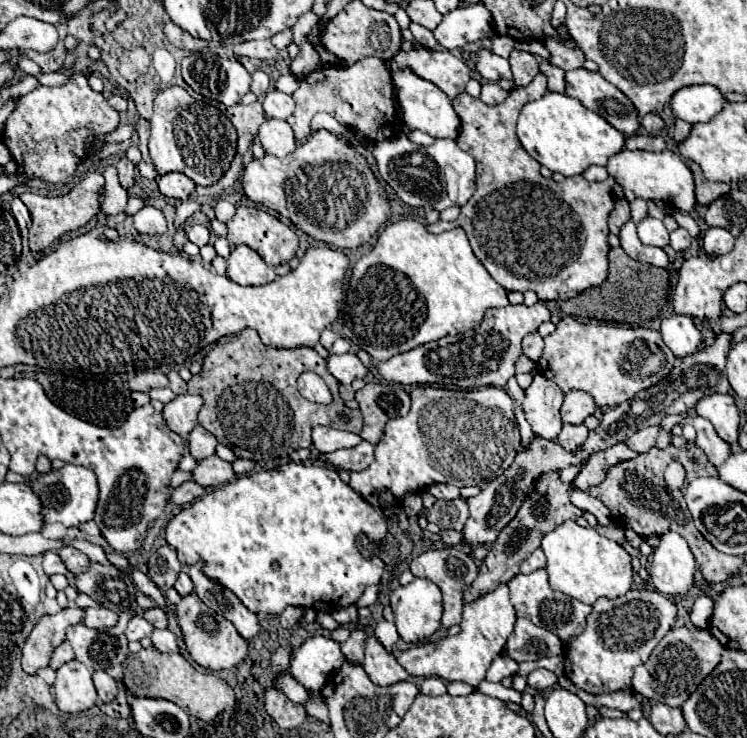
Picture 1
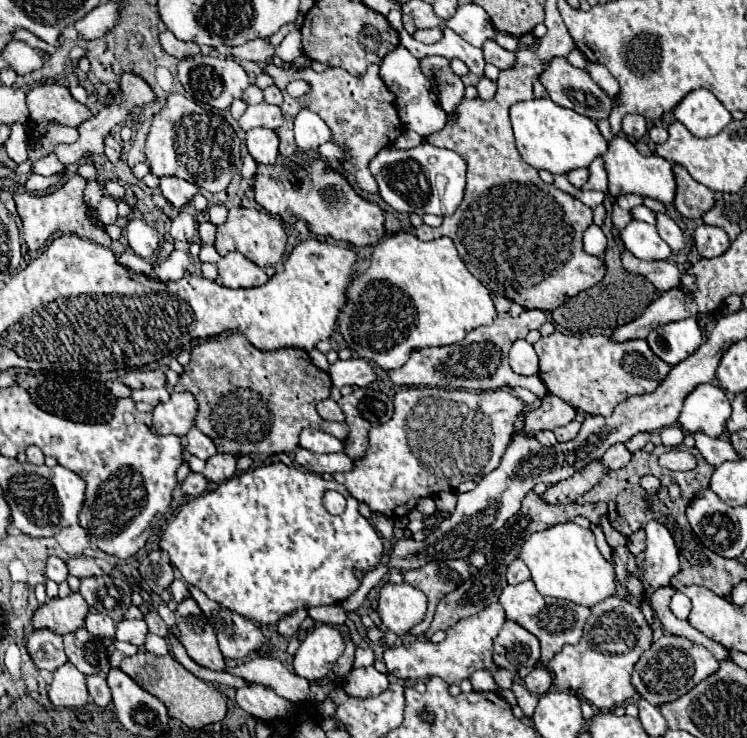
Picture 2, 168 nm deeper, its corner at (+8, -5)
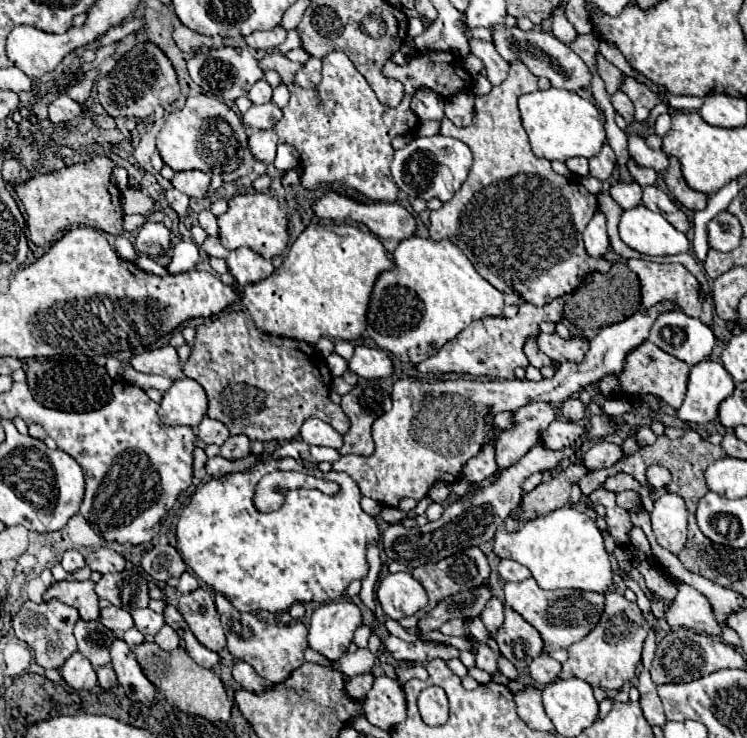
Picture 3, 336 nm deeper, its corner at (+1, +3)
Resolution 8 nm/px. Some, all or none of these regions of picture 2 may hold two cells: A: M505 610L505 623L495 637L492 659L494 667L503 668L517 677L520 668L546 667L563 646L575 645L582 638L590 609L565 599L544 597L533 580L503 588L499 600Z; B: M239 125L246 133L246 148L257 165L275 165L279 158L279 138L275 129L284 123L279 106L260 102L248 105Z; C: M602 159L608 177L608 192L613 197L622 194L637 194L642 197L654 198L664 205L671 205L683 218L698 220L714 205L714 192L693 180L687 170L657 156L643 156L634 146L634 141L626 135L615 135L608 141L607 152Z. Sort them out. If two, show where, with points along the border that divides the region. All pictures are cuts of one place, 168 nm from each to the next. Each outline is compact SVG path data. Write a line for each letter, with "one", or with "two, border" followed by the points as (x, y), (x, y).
A: two, border (506, 619), (516, 621), (535, 636), (539, 642), (539, 665)
B: two, border (273, 131), (268, 127), (260, 126), (251, 128), (246, 133)
C: two, border (672, 163), (671, 168), (675, 184), (672, 205)

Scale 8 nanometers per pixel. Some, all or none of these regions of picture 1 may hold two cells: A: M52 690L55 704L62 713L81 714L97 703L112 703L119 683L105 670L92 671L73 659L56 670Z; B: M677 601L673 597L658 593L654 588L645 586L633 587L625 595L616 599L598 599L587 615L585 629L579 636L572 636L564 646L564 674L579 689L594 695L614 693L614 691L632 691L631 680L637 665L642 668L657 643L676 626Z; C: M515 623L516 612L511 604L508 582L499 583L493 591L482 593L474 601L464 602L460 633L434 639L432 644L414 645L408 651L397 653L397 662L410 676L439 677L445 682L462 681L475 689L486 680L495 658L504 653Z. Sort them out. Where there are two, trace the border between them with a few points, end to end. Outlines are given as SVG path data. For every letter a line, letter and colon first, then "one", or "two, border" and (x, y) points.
A: two, border (93, 671), (91, 679), (99, 702)
B: one
C: one

